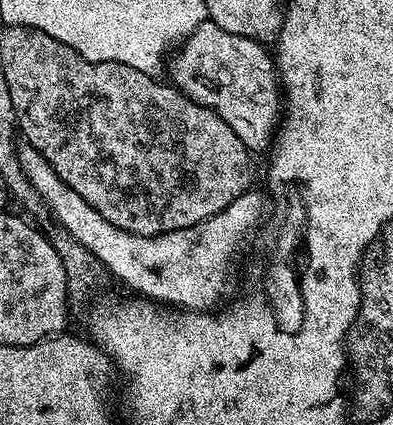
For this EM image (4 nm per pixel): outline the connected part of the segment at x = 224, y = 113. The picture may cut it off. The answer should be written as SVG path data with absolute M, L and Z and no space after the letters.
M208 21L178 44L169 59L169 79L174 87L194 103L213 109L252 153L270 148L285 107L272 52L263 47L258 39L225 33L221 25Z

